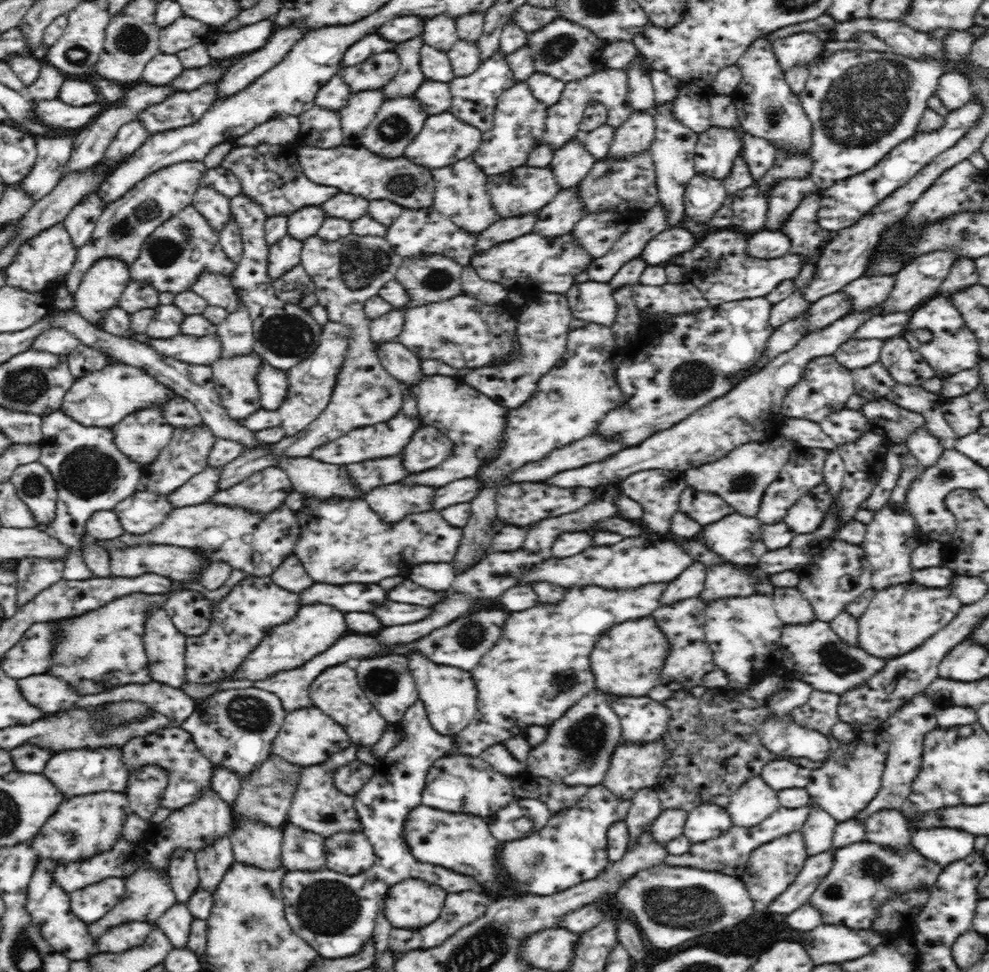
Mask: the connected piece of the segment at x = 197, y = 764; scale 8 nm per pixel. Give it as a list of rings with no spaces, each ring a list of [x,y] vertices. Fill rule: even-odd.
[[[172,726],[157,728],[152,734],[134,737],[122,748],[122,761],[128,769],[129,776],[141,766],[156,765],[166,769],[168,784],[160,798],[160,806],[178,810],[196,802],[204,788],[211,786],[215,766],[196,747],[191,734],[182,727]]]

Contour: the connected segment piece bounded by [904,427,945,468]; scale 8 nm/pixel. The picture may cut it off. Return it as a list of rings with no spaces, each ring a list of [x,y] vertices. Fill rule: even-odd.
[[[926,427],[917,428],[911,432],[904,443],[922,468],[932,466],[945,449],[940,440],[933,437]]]

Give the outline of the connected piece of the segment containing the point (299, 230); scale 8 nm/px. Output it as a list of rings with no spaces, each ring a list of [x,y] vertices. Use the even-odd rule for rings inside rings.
[[[321,205],[304,206],[288,217],[287,234],[304,242],[317,235],[326,217]]]

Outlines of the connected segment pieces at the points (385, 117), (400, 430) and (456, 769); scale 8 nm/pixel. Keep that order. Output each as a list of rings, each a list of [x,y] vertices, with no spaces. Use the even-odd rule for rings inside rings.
[[[416,96],[386,99],[374,120],[364,130],[360,146],[365,147],[376,156],[390,158],[403,156],[406,148],[424,128],[428,118]]]
[[[398,412],[394,418],[386,420],[386,422],[354,429],[336,440],[323,444],[321,447],[316,447],[309,457],[326,464],[345,466],[364,460],[396,456],[396,454],[403,452],[412,435],[420,429],[420,423],[422,423],[420,417],[406,416],[403,412]]]
[[[446,756],[438,758],[430,767],[422,792],[422,805],[448,812],[470,812],[476,816],[490,816],[514,800],[512,784],[500,772],[486,770],[489,764],[481,757]]]

